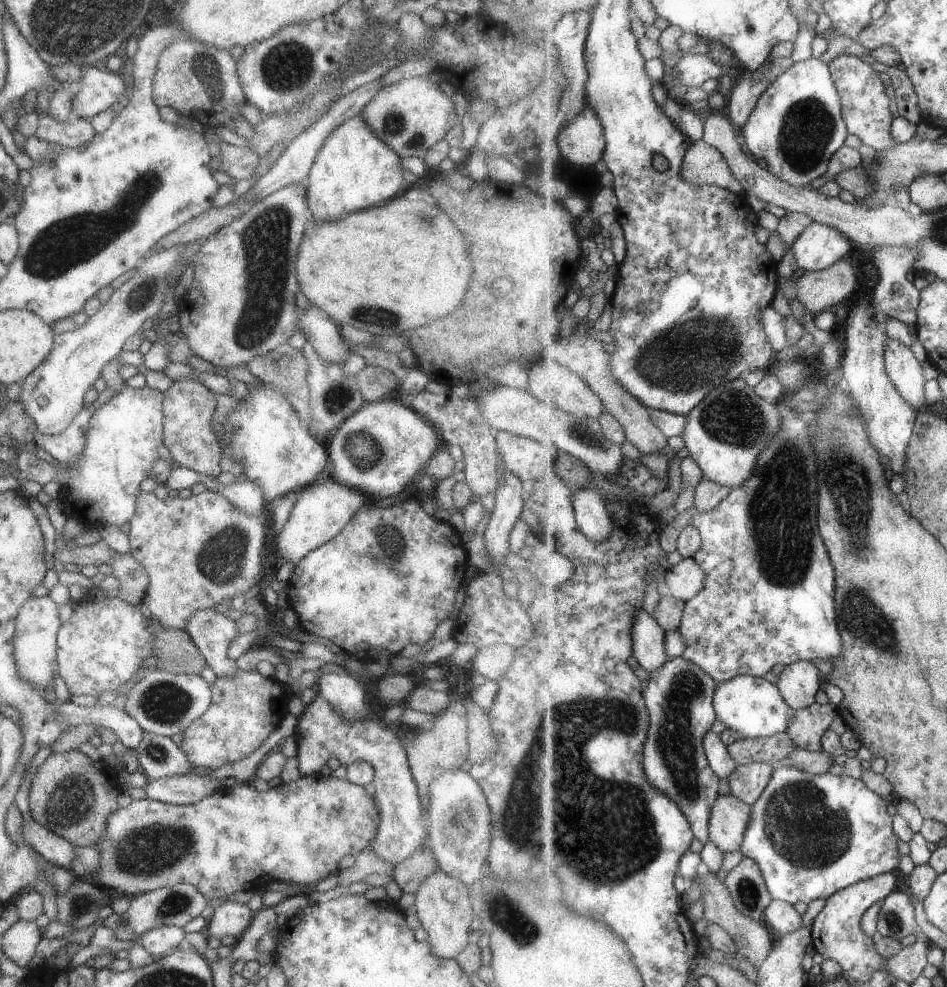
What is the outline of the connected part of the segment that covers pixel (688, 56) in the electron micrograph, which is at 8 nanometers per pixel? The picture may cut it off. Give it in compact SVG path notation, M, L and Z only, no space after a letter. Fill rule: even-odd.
M686 52L679 63L680 73L684 83L692 88L699 88L703 82L710 78L719 78L722 75L721 65L716 63L712 56L701 52Z

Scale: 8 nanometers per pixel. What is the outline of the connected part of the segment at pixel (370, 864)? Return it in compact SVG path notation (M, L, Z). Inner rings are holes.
M369 847L358 852L355 857L355 864L344 870L337 870L336 886L347 886L353 882L362 881L370 874L391 874L393 864L389 864L380 858L377 858Z

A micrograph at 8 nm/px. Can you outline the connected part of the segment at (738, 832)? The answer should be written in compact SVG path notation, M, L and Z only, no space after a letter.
M729 790L728 796L720 796L712 810L710 837L724 852L740 852L745 833L751 822L752 808L739 800Z

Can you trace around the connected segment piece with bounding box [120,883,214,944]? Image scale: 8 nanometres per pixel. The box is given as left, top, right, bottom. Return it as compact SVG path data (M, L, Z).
M177 883L173 886L159 887L149 892L135 895L131 898L127 910L120 916L121 924L127 925L135 934L137 939L135 944L140 944L138 938L142 932L159 925L175 925L182 927L192 918L195 918L203 908L214 904L213 900L208 900L190 884Z

